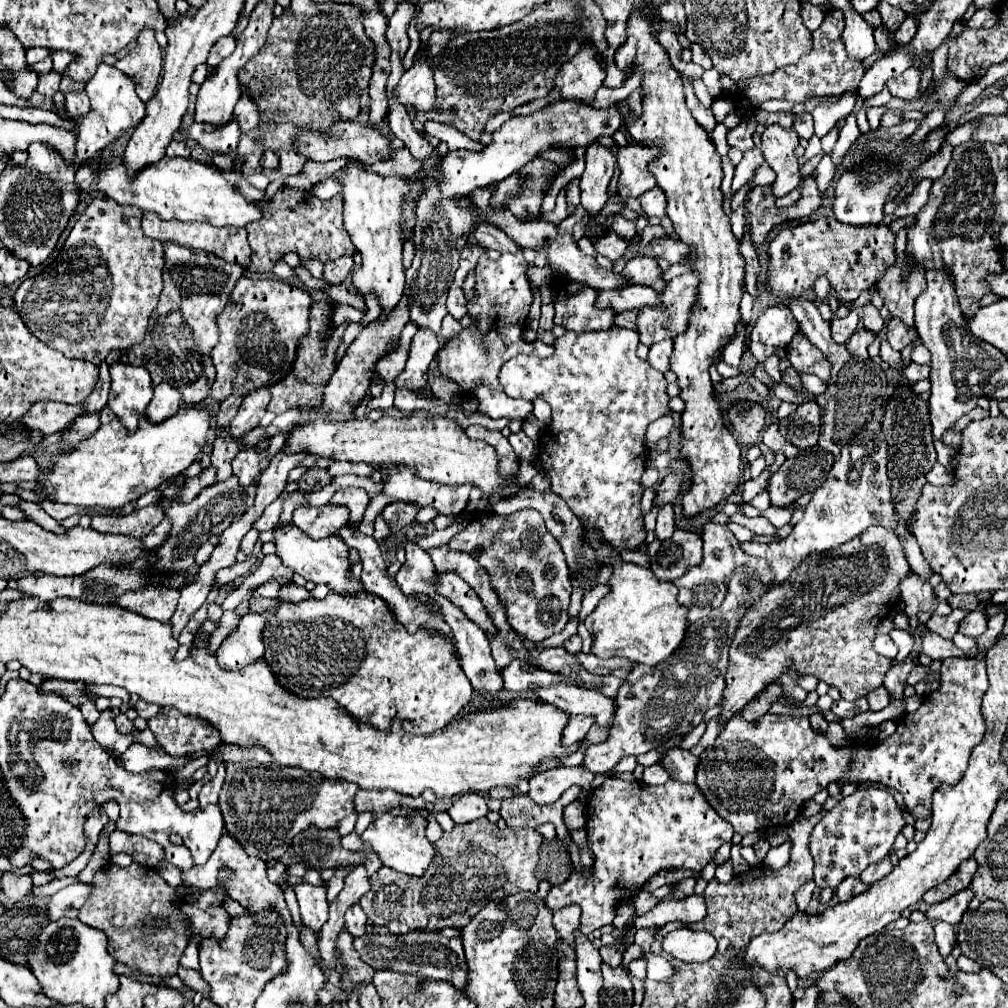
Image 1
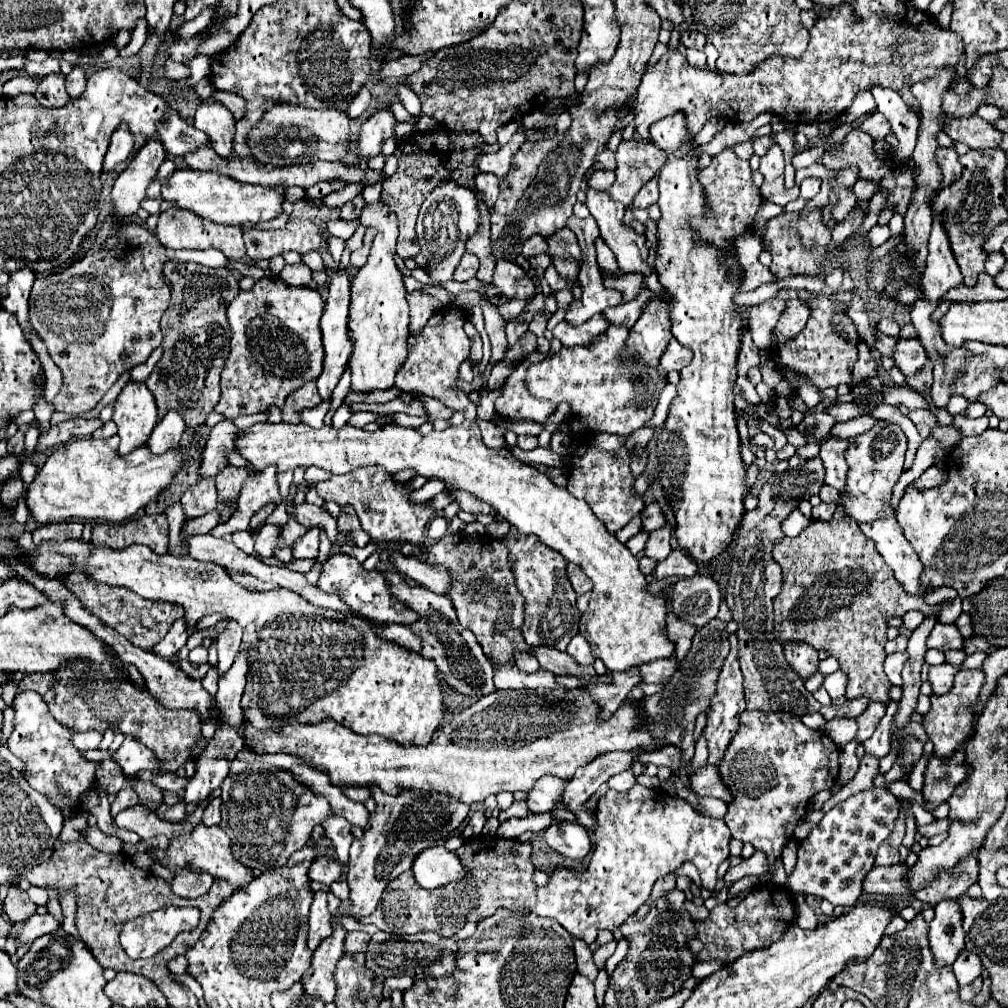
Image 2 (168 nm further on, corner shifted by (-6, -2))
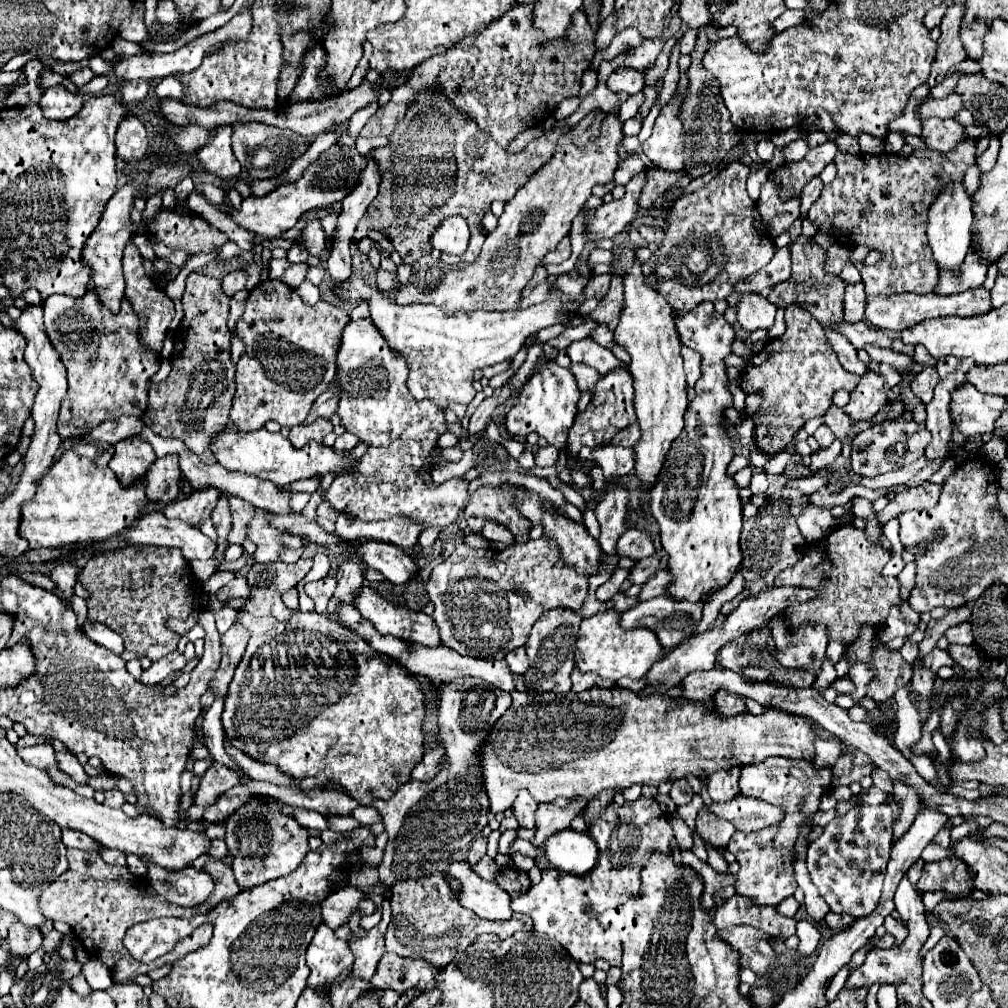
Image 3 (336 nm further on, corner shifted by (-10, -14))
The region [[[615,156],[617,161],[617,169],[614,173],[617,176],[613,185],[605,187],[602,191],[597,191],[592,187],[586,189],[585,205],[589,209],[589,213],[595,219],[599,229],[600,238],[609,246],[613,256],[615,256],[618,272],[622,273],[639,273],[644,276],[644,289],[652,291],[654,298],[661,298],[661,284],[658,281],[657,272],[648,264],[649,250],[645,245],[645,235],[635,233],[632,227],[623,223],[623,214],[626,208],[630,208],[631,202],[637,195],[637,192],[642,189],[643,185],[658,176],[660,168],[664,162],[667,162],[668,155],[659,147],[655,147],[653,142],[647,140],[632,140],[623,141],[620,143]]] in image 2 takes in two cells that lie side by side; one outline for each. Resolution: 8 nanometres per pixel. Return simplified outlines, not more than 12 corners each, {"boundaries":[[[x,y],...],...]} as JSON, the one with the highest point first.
{"boundaries":[[[647,140],[623,141],[617,176],[605,187],[630,208],[643,185],[658,176],[668,155]],[[588,187],[585,205],[618,272],[642,274],[644,289],[661,298],[647,264],[645,235],[623,223],[625,205],[606,189]]]}

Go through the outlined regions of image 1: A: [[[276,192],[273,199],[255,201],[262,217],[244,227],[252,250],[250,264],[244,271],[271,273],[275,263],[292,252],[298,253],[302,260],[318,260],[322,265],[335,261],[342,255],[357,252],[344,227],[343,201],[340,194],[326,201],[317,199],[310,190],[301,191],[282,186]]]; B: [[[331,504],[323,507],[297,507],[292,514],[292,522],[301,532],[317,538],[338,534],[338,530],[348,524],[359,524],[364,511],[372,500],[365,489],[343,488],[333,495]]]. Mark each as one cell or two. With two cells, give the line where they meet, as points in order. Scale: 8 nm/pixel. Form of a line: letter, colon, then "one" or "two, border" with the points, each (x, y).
A: one
B: two, border (331, 504), (343, 504), (348, 509), (348, 519), (351, 522)

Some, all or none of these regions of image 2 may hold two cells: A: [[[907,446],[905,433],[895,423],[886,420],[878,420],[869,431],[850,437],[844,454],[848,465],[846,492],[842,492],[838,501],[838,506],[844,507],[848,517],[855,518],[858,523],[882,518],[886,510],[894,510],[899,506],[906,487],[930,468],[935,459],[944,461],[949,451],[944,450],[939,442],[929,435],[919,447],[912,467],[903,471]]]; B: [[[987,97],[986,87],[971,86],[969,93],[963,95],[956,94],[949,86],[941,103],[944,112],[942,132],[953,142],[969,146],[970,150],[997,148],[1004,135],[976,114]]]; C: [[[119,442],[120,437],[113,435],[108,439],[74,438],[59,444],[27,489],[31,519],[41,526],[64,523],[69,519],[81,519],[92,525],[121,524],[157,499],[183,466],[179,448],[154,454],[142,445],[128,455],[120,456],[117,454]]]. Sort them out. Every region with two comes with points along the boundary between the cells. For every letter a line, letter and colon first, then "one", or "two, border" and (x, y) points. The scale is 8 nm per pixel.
A: two, border (904, 471), (896, 480), (891, 490), (890, 502), (894, 508)
B: two, border (944, 114), (949, 113), (955, 117), (975, 114)
C: one

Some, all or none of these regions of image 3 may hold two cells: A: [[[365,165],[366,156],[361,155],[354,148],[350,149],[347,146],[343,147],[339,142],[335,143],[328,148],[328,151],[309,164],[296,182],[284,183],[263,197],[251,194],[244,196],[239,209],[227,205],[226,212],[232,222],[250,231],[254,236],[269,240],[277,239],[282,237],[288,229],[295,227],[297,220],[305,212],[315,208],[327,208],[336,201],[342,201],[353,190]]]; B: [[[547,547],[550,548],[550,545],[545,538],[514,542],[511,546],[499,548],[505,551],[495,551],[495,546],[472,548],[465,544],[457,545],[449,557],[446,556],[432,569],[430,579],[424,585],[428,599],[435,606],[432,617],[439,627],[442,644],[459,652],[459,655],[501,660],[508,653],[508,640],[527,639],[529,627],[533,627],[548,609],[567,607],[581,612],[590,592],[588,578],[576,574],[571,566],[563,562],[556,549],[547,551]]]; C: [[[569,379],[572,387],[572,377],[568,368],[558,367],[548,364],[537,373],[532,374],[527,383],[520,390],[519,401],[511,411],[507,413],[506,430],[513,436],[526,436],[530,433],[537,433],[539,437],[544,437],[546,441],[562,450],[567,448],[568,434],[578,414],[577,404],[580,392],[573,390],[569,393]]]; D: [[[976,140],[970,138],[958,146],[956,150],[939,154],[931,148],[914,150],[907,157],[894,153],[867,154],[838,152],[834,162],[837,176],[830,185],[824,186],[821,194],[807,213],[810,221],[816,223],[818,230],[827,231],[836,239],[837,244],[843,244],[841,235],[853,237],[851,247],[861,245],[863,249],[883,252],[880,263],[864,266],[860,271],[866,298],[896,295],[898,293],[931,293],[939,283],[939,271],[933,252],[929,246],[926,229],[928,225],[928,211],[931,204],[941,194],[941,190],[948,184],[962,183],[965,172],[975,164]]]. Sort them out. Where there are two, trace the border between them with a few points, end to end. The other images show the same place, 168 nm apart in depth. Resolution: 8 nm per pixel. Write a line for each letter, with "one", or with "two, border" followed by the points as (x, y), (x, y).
A: one
B: one
C: one
D: one

